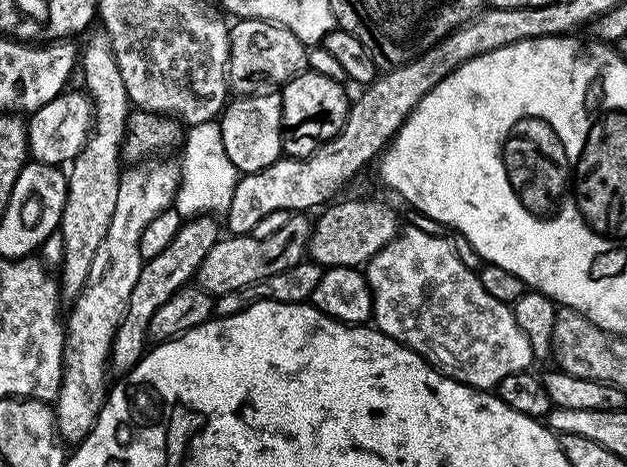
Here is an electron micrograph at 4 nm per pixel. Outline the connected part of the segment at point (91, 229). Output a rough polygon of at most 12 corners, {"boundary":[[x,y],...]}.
{"boundary":[[104,31],[79,73],[93,103],[67,169],[61,296],[76,299],[115,215],[131,112]]}

